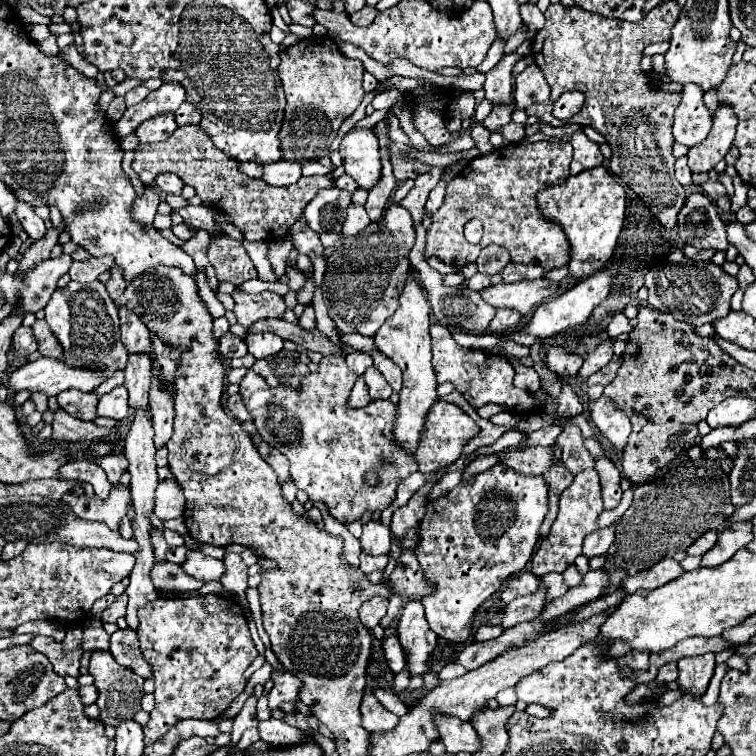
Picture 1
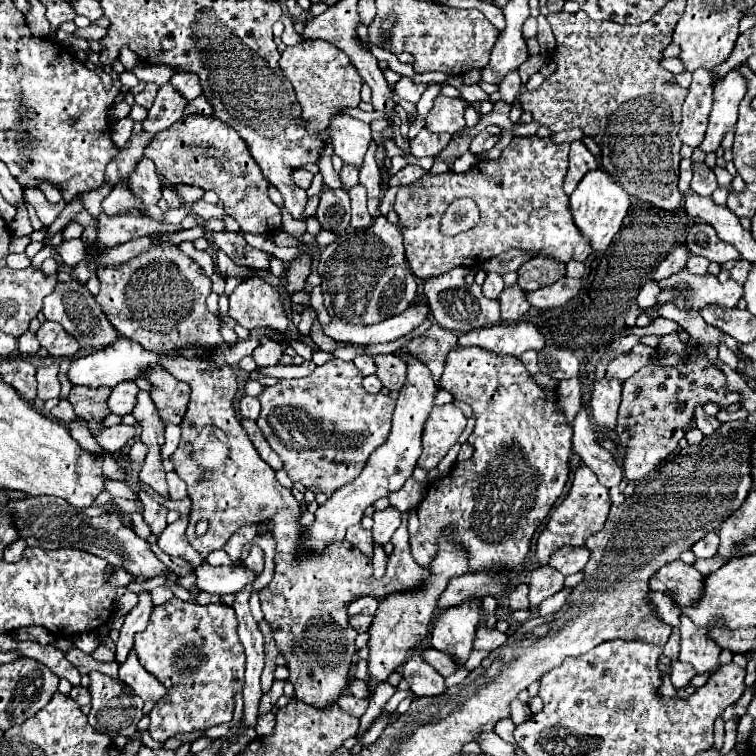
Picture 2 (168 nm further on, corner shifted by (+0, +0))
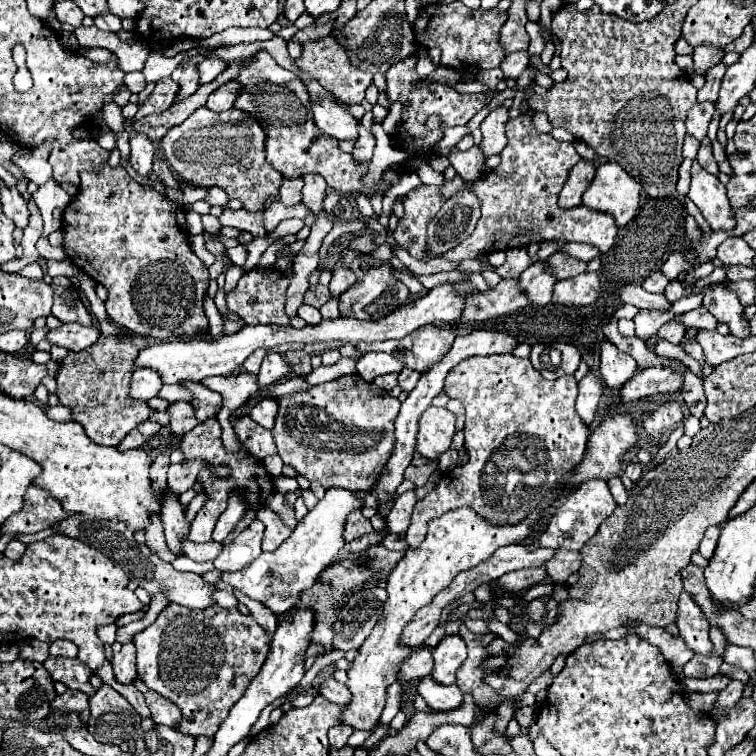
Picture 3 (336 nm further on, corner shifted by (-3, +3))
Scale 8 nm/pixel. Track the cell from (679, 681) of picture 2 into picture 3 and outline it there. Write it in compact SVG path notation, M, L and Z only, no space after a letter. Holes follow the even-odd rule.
M694 655L684 665L686 677L714 677L718 673L718 667L722 665L722 657L706 657L706 655Z

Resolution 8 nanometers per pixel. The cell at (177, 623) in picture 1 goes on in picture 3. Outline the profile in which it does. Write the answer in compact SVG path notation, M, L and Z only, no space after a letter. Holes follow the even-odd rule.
M170 603L158 619L146 627L144 631L134 635L136 643L136 667L138 667L138 677L158 691L160 695L168 697L172 703L176 703L182 711L182 723L178 725L180 733L190 733L190 735L206 735L212 737L220 723L226 719L230 713L232 705L244 695L250 679L260 671L266 655L268 655L268 635L264 629L250 617L242 615L236 607L232 609L222 609L220 605L210 605L204 611L196 609L186 609L178 603Z

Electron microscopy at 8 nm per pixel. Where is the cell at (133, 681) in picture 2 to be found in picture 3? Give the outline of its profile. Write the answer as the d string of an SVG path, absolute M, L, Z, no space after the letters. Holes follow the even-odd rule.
M134 679L134 685L146 697L146 705L148 705L148 709L152 713L154 723L162 723L162 725L168 725L168 727L176 727L176 723L180 719L178 707L170 699L164 699L162 695L158 695L150 687L146 687L146 683L142 683L142 679Z

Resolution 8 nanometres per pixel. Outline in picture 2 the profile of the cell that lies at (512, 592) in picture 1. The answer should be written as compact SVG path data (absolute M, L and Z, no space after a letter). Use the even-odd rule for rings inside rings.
M519 584L511 594L509 594L509 604L513 610L529 610L529 600L527 600L527 586Z

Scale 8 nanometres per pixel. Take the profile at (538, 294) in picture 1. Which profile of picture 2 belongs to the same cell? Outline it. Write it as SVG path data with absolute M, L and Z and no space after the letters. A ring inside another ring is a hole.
M561 278L559 282L555 282L555 286L545 286L545 288L529 292L527 298L529 298L531 306L541 308L541 310L559 308L559 306L567 304L569 300L573 300L581 292L581 288L583 288L581 280Z

